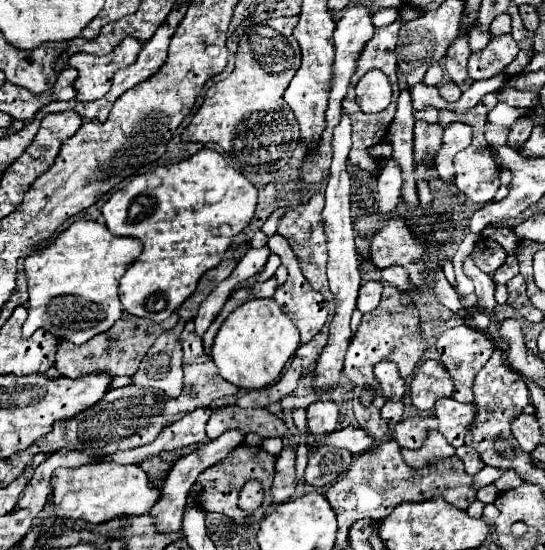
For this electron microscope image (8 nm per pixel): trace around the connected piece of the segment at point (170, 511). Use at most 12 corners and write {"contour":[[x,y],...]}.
{"contour":[[243,433],[197,445],[173,463],[163,499],[149,511],[159,533],[179,533],[185,499],[207,467],[243,443]]}

